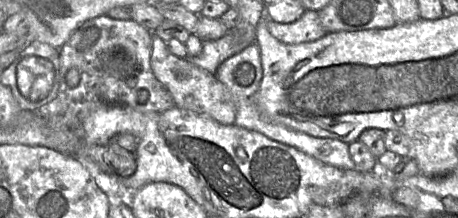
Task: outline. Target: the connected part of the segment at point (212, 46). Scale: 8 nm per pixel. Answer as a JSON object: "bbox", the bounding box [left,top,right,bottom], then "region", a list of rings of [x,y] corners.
{"bbox":[185,30,236,74],"region":[[[229,30],[219,39],[211,41],[202,41],[191,33],[185,46],[186,59],[213,74],[224,60],[236,54],[233,53],[233,32]]]}

